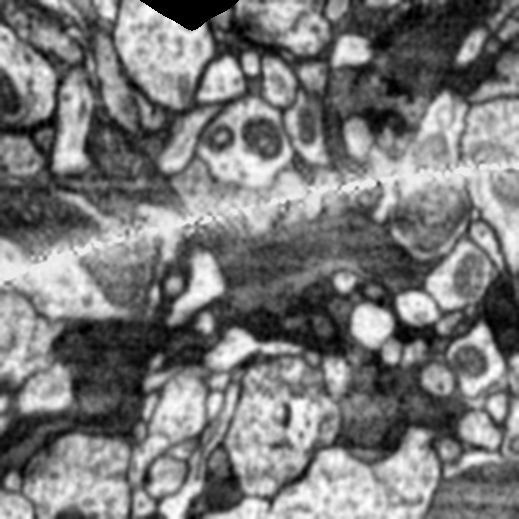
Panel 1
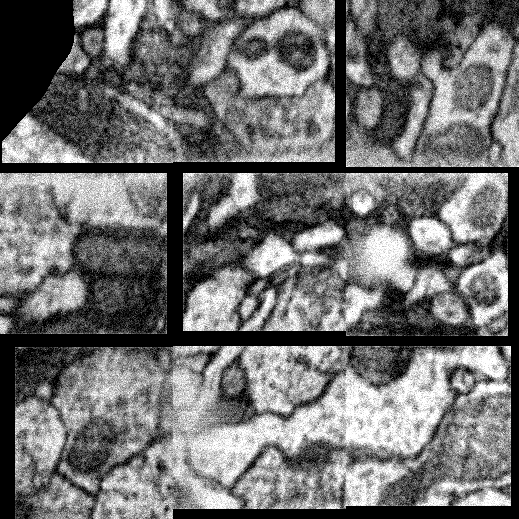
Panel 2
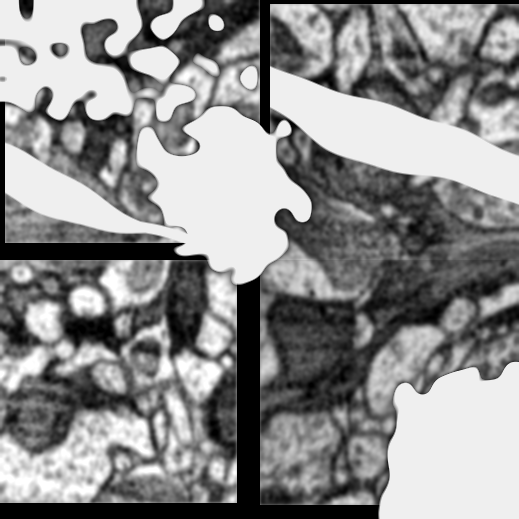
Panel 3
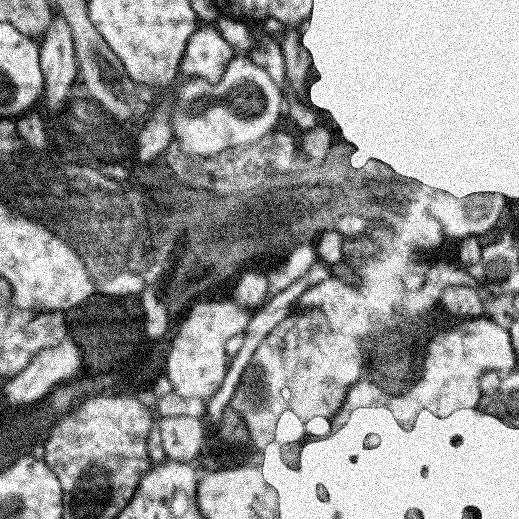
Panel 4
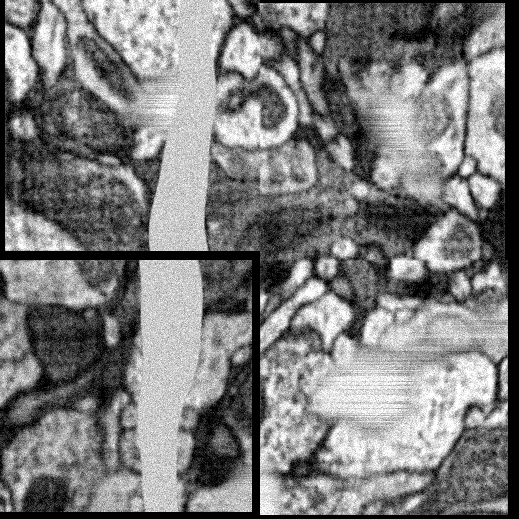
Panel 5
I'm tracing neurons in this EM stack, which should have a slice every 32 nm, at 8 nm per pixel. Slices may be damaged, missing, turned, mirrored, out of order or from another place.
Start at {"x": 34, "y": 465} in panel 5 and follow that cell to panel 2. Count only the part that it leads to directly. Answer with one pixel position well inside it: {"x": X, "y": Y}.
{"x": 111, "y": 401}

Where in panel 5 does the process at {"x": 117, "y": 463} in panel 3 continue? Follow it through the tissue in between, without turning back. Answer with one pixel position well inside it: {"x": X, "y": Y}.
{"x": 475, "y": 419}

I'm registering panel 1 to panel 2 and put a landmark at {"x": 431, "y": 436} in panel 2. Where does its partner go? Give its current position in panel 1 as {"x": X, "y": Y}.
{"x": 426, "y": 513}

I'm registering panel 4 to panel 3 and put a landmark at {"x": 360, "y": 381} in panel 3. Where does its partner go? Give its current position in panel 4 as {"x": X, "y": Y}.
{"x": 162, "y": 368}

